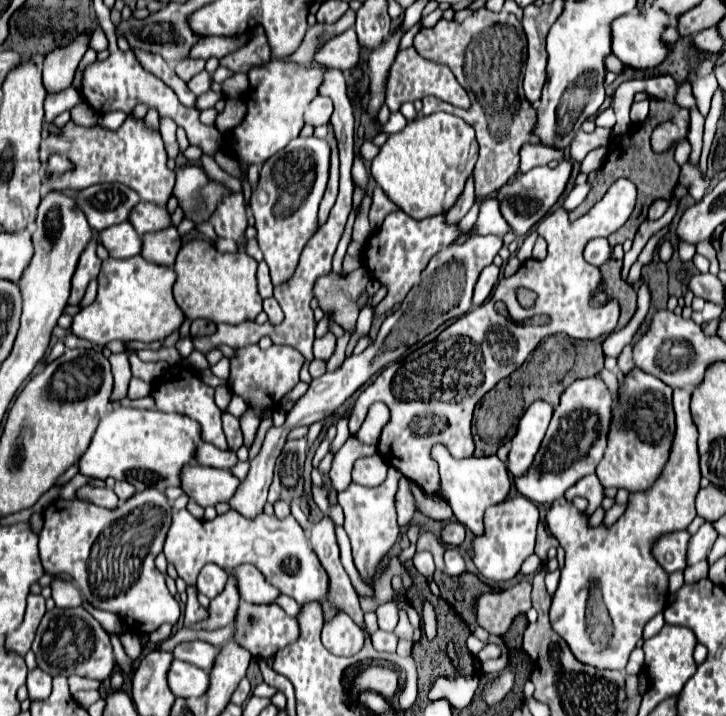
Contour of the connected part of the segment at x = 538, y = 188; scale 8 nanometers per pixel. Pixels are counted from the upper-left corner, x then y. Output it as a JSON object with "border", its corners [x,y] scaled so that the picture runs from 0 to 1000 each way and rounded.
{"border":[[[770,226],[767,235],[756,235],[756,232],[742,232],[734,235],[723,243],[712,243],[712,249],[701,257],[693,257],[685,265],[685,279],[687,279],[687,293],[696,304],[696,310],[701,313],[701,318],[715,327],[723,330],[751,299],[753,293],[770,279],[770,274],[775,271],[781,251],[787,246],[787,226]]]}

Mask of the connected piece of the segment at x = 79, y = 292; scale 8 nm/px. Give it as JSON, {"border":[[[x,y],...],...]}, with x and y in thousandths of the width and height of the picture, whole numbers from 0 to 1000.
{"border":[[[123,338],[123,344],[117,346],[117,352],[112,355],[109,360],[109,369],[106,369],[106,377],[101,383],[101,397],[98,397],[98,413],[95,413],[95,425],[98,427],[106,427],[109,419],[114,416],[117,411],[117,402],[120,397],[134,388],[136,383],[136,374],[139,374],[139,363],[131,358],[131,338]]]}

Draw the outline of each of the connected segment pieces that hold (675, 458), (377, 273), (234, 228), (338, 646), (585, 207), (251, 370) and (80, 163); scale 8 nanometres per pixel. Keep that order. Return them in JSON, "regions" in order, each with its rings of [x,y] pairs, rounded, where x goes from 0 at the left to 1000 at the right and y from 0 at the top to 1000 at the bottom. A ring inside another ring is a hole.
{"regions":[[[[930,542],[927,545],[927,573],[930,573],[930,615],[924,620],[924,637],[919,642],[919,648],[913,651],[913,665],[908,665],[908,670],[902,670],[902,676],[897,682],[891,682],[891,687],[869,687],[866,690],[866,707],[861,709],[858,721],[842,735],[842,737],[811,737],[809,732],[809,721],[803,715],[798,715],[787,701],[781,701],[778,696],[770,696],[762,701],[759,712],[753,712],[753,735],[759,740],[759,746],[770,754],[770,760],[778,768],[778,791],[773,793],[773,810],[770,810],[770,821],[762,830],[762,844],[759,844],[759,874],[762,880],[781,897],[781,902],[787,905],[789,916],[803,925],[811,927],[817,933],[825,936],[861,936],[864,922],[869,908],[877,902],[880,891],[886,888],[886,877],[888,872],[905,858],[913,855],[916,844],[919,844],[919,799],[902,785],[902,779],[897,777],[897,763],[902,757],[905,749],[916,746],[916,743],[927,743],[927,740],[944,740],[952,726],[960,721],[957,718],[957,693],[963,684],[963,673],[966,673],[966,659],[963,659],[963,634],[960,634],[960,598],[952,587],[952,575],[949,575],[949,561],[952,561],[952,547],[941,545],[941,542]],[[814,816],[822,816],[822,821],[828,824],[828,838],[831,846],[836,849],[836,858],[842,863],[842,897],[833,902],[833,897],[822,899],[811,883],[809,874],[809,841],[811,841],[811,824]]],[[[555,293],[533,299],[525,318],[500,344],[497,355],[497,366],[506,374],[511,391],[519,391],[528,402],[533,402],[533,413],[514,433],[514,444],[525,444],[544,425],[552,425],[561,408],[577,394],[577,383],[585,377],[594,358],[599,358],[610,341],[618,344],[629,338],[635,327],[638,324],[632,321],[632,313],[616,313],[613,299],[591,302],[583,307],[572,307],[561,302]]],[[[321,268],[321,274],[307,277],[302,291],[291,302],[291,313],[293,313],[302,332],[318,332],[318,335],[324,335],[329,349],[337,349],[337,341],[340,341],[340,332],[337,332],[340,299],[337,299],[335,271]]],[[[472,855],[445,874],[445,902],[461,916],[486,916],[500,905],[500,880]]],[[[897,140],[897,154],[894,154],[894,162],[886,173],[877,173],[877,176],[869,176],[864,184],[858,187],[847,187],[839,198],[839,218],[833,221],[831,232],[820,240],[814,240],[809,246],[809,254],[814,260],[811,271],[806,279],[792,292],[784,297],[787,309],[793,307],[807,299],[836,268],[839,257],[850,249],[866,249],[875,260],[877,260],[877,288],[869,299],[869,304],[861,310],[858,318],[853,318],[847,327],[842,327],[836,335],[842,338],[842,344],[850,344],[850,341],[858,341],[861,335],[872,335],[877,318],[883,316],[883,310],[891,304],[891,293],[894,288],[899,285],[899,279],[908,279],[908,277],[924,277],[927,274],[927,265],[933,260],[933,251],[935,251],[935,229],[927,223],[927,209],[930,204],[924,204],[919,212],[913,215],[902,215],[899,207],[897,207],[897,184],[913,173],[921,159],[930,159],[935,154],[933,145],[924,145],[924,142],[916,142],[916,140]]],[[[337,483],[326,489],[326,497],[318,500],[318,525],[315,542],[335,553],[343,567],[351,570],[384,570],[387,556],[412,534],[412,517],[417,511],[417,497],[406,486],[398,483],[373,483],[371,489],[360,489],[357,483]]],[[[178,159],[175,168],[161,182],[147,182],[136,173],[125,179],[114,179],[109,173],[101,173],[101,168],[95,168],[81,182],[81,187],[67,187],[62,196],[56,196],[54,223],[59,229],[59,237],[70,215],[84,215],[98,226],[101,235],[87,246],[59,243],[62,265],[84,265],[84,268],[112,265],[125,257],[156,251],[156,254],[175,257],[180,265],[191,268],[191,277],[197,282],[211,282],[227,291],[230,279],[236,277],[241,240],[230,237],[230,212],[222,196],[222,184],[202,179],[200,170],[183,165],[183,159]]]]}

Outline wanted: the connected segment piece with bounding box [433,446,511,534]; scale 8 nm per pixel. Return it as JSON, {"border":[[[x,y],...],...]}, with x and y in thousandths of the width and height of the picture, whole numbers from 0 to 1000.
{"border":[[[599,623],[596,637],[605,648],[605,662],[607,662],[605,693],[621,707],[629,729],[635,729],[652,746],[665,746],[665,715],[674,707],[693,701],[704,684],[704,668],[696,648],[685,637],[671,637],[671,640],[649,637],[629,642],[610,623]]]}

